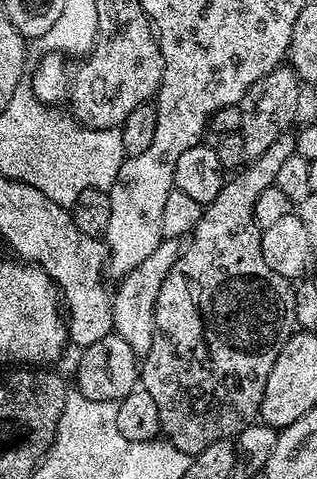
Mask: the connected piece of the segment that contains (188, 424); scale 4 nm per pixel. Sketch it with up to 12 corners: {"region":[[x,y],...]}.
{"region":[[279,134],[180,249],[139,384],[190,458],[260,417],[297,328],[259,194]]}

